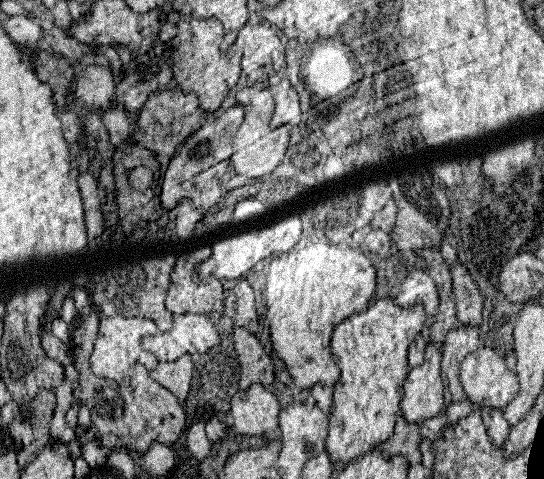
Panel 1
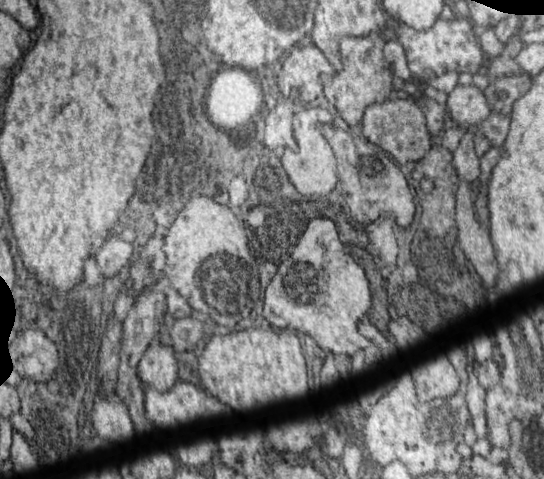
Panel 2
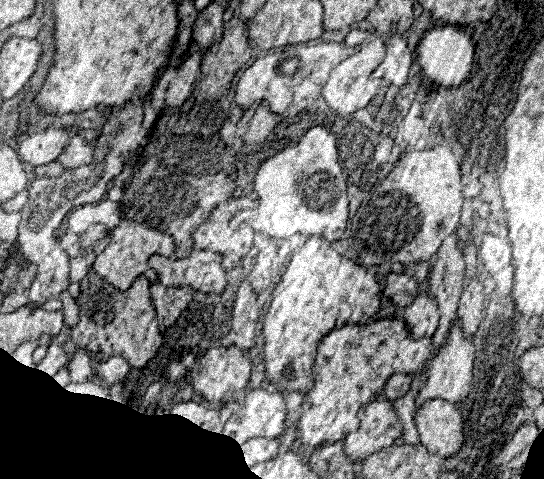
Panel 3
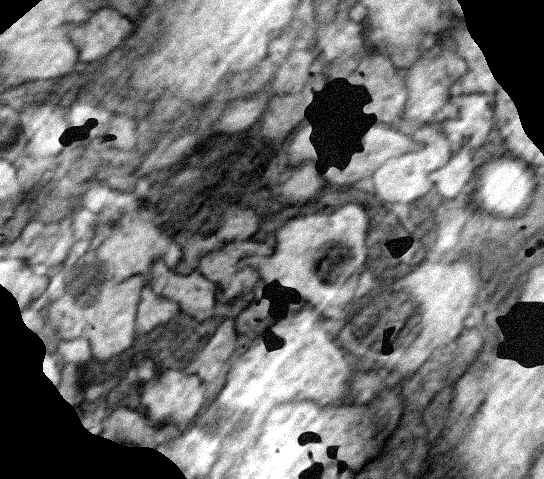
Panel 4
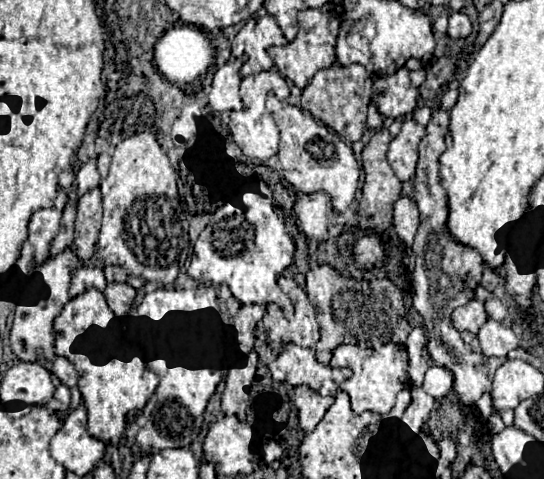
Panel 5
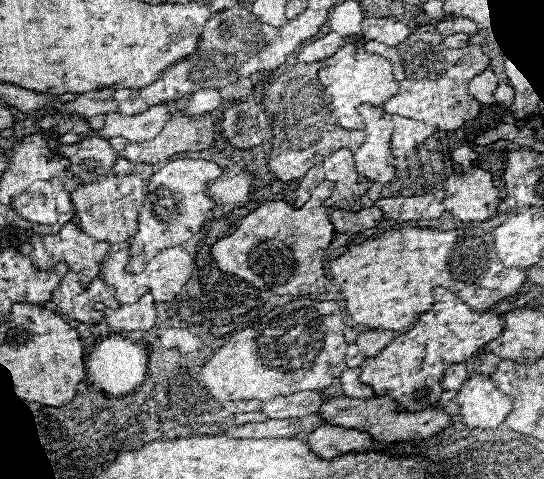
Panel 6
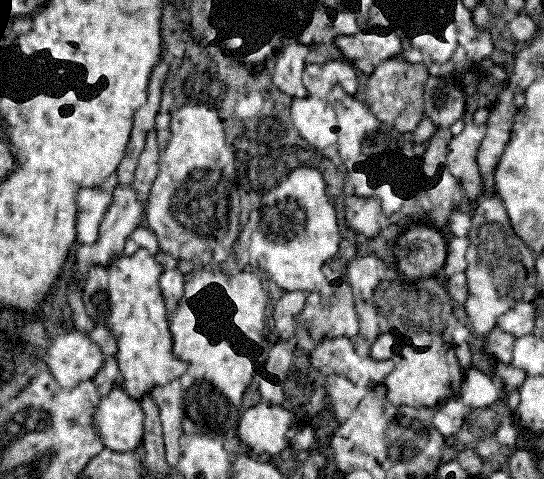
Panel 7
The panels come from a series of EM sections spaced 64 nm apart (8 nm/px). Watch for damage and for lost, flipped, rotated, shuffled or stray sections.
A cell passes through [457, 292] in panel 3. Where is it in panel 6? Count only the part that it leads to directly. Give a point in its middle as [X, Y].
[294, 406]

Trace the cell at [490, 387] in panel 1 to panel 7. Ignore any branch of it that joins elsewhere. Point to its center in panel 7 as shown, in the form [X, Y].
[72, 358]

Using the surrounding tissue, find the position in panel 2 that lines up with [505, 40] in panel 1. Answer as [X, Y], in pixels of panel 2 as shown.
[59, 58]

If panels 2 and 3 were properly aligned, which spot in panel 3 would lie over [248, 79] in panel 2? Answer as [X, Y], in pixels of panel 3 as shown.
[440, 34]

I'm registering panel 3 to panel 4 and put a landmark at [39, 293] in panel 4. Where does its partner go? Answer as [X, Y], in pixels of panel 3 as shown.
[58, 327]

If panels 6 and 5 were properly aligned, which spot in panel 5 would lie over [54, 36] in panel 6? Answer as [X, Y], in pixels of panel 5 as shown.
[515, 100]

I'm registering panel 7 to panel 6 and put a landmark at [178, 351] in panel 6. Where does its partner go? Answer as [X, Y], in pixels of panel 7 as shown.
[240, 99]

